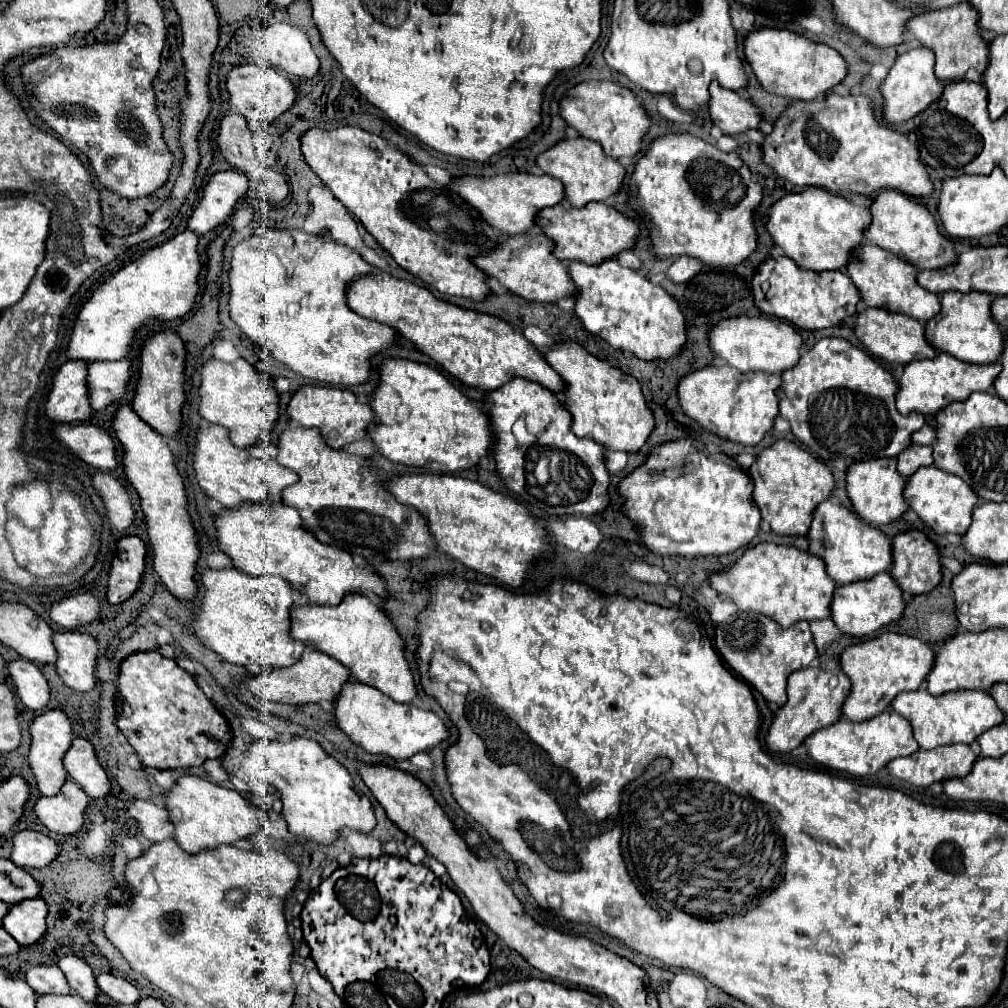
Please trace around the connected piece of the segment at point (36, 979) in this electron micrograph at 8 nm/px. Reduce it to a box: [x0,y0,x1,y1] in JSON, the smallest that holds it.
[26,966,70,994]

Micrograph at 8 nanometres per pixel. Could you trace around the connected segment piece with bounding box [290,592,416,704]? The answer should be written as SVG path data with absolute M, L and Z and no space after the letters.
M348 592L340 606L300 604L290 608L290 636L332 656L348 668L352 678L388 694L396 702L412 702L414 678L404 660L404 642L390 618L364 594Z

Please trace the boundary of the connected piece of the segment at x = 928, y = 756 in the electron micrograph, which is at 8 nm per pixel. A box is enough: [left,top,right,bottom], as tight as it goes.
[888,744,976,786]

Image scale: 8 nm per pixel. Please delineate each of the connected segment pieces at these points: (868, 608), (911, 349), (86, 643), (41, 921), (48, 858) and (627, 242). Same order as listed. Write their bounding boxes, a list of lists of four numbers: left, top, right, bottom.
[[830,572,904,636],[854,308,936,364],[52,630,96,690],[2,896,46,946],[10,830,58,868],[536,202,638,264]]

